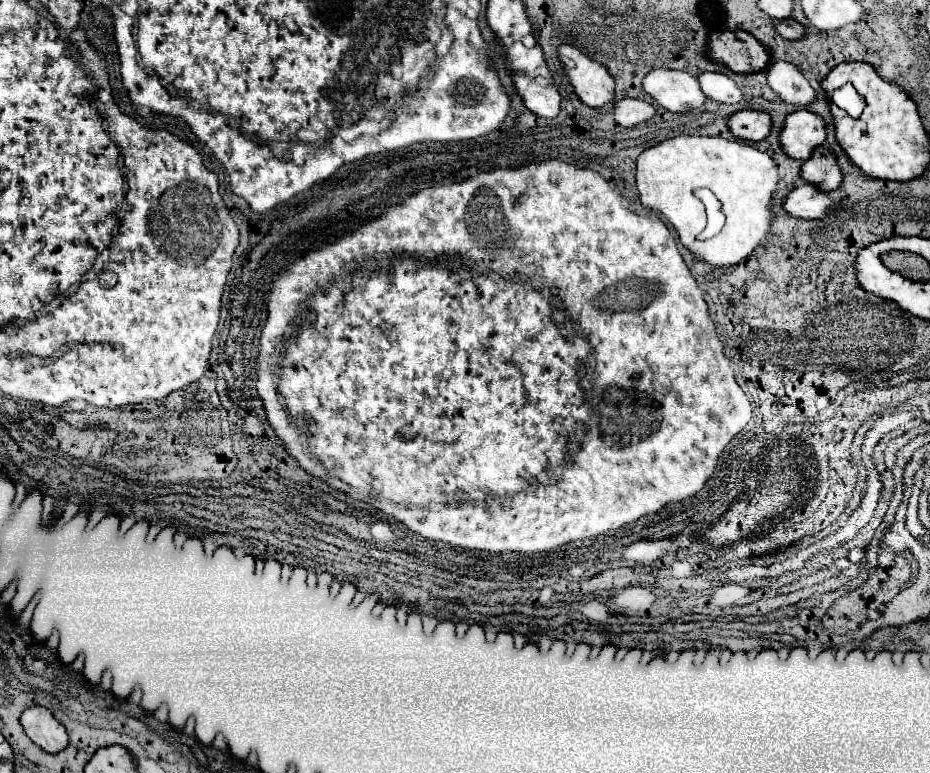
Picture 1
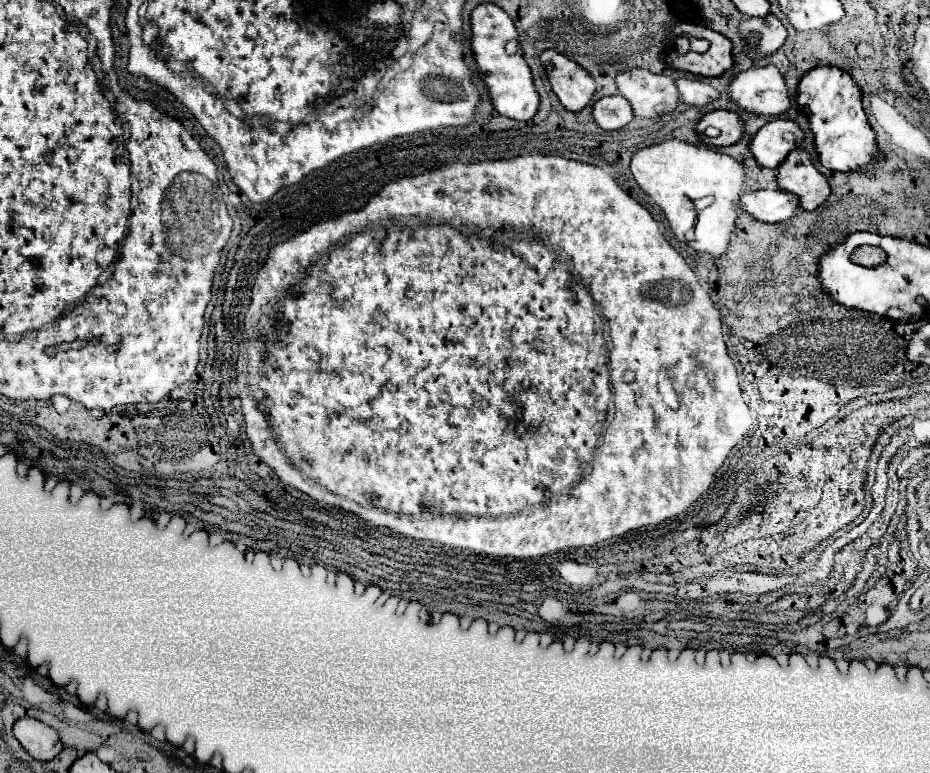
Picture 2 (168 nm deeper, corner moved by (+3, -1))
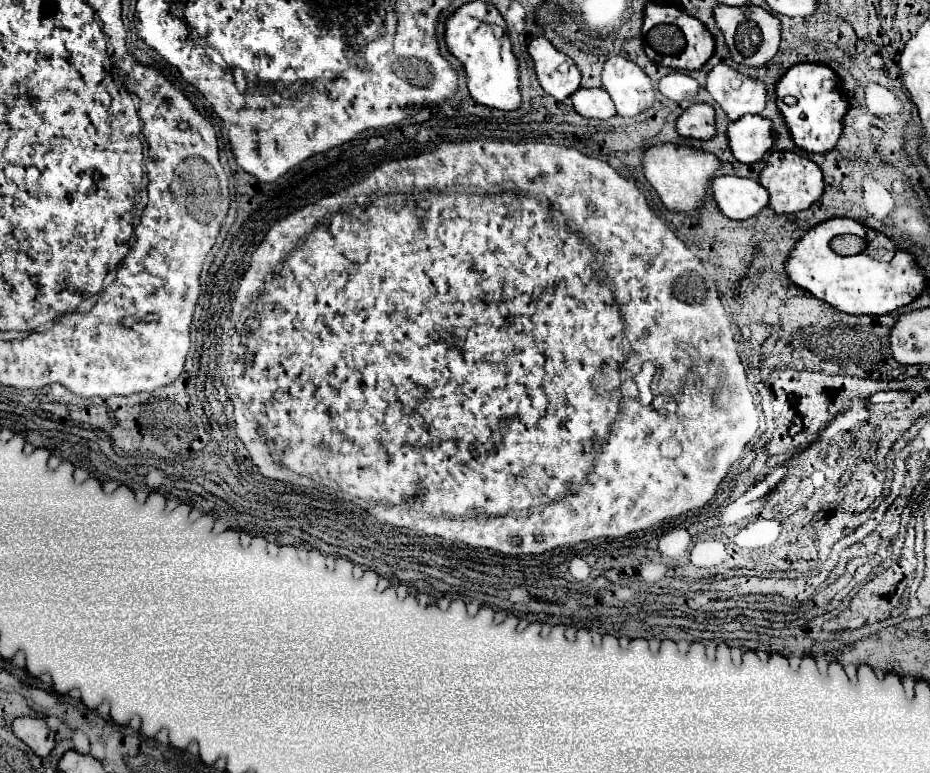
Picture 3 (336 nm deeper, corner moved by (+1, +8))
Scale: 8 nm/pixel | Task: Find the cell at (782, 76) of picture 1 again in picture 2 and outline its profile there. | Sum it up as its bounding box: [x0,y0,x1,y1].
[728,65,790,115]

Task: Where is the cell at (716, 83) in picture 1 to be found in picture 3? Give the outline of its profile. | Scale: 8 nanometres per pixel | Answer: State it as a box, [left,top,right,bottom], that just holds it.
[658,70,700,102]

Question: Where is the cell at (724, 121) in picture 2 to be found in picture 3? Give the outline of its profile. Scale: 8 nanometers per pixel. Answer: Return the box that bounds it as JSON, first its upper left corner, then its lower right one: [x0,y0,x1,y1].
[676,104,716,140]

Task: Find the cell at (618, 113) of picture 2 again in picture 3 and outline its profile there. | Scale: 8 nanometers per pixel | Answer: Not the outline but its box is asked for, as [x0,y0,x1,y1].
[570,88,616,120]

